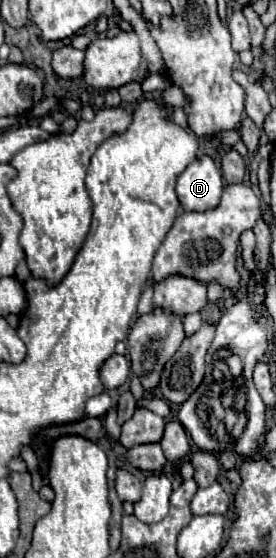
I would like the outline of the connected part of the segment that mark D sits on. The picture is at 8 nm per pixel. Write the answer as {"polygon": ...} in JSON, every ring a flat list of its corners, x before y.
{"polygon":[[202,155,178,177,176,195,184,211,206,211,220,203,222,175,210,155]]}

